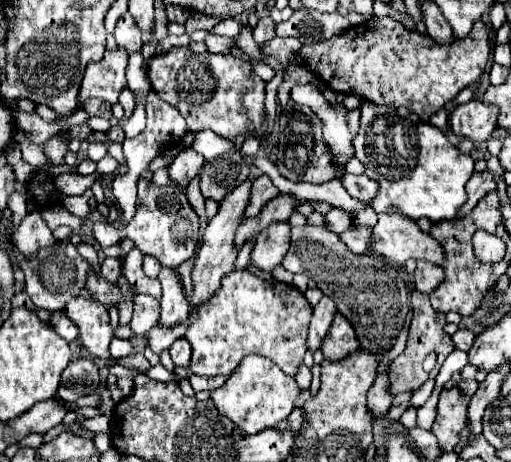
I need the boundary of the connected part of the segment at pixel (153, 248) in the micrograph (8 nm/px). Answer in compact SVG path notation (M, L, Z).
M139 178L139 200L137 200L137 214L124 228L115 228L104 221L97 221L92 228L92 234L101 247L117 244L124 238L131 238L135 246L143 254L151 254L161 262L165 268L177 268L185 260L193 256L195 244L199 240L199 220L193 212L191 204L187 202L185 192L177 184L157 186L147 178Z

